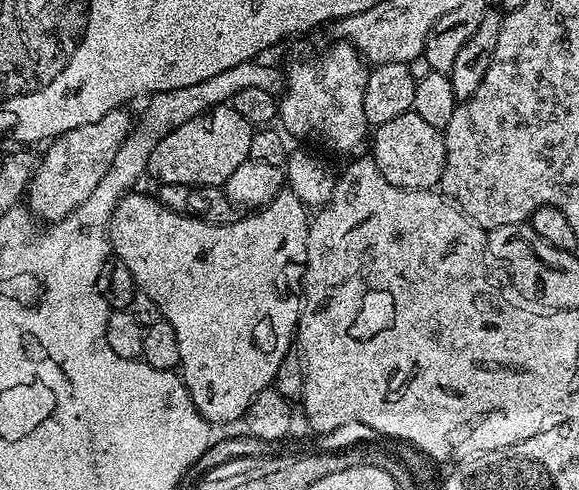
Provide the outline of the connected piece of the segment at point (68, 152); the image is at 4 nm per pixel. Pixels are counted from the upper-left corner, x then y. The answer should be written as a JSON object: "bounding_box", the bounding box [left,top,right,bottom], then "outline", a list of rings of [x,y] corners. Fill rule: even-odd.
{"bounding_box":[27,108,135,224],"outline":[[[122,108],[107,112],[107,116],[95,120],[95,124],[71,128],[44,147],[45,155],[36,163],[27,191],[27,209],[34,219],[41,221],[42,218],[45,224],[62,222],[95,192],[99,180],[103,180],[103,172],[111,168],[111,160],[115,160],[135,125],[134,115],[132,118],[127,111]]]}

